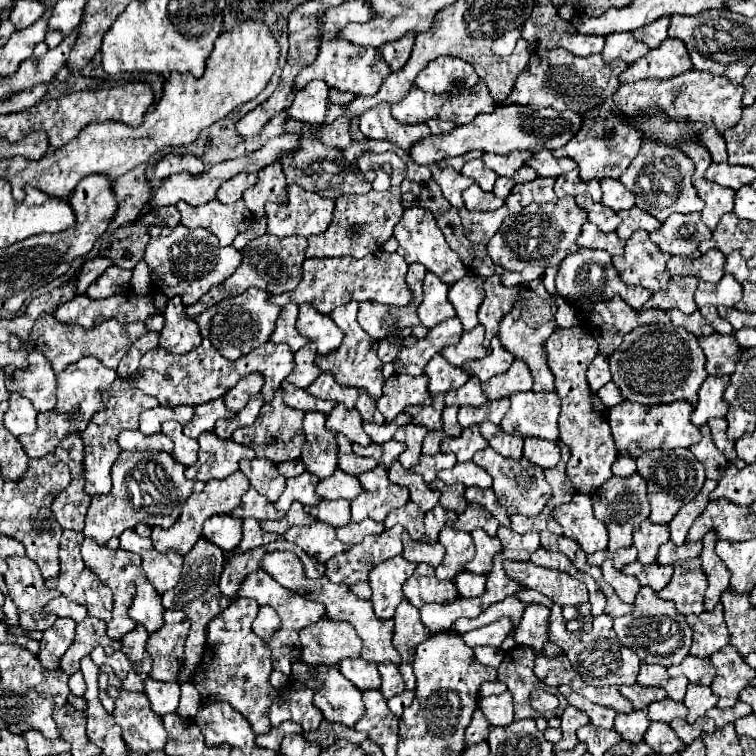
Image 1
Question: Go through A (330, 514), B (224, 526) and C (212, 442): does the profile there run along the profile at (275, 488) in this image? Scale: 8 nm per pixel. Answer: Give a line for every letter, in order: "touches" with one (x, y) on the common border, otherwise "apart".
A: apart
B: apart
C: touches (244, 458)

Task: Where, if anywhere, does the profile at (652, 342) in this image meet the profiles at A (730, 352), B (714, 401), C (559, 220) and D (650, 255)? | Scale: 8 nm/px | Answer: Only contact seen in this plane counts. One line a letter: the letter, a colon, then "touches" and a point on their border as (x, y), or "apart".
A: touches (703, 356)
B: touches (698, 391)
C: apart
D: apart

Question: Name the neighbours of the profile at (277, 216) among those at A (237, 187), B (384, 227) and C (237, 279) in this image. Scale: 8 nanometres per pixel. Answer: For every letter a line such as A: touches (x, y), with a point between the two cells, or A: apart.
A: apart
B: touches (328, 225)
C: touches (285, 237)

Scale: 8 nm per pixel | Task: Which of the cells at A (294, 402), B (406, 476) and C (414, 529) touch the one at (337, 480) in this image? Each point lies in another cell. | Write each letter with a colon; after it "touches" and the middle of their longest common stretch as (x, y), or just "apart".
A: apart
B: apart
C: apart

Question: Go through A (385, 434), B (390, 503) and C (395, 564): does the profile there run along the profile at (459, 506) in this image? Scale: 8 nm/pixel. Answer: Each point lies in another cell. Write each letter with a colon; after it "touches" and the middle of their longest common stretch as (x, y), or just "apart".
A: apart
B: apart
C: apart

